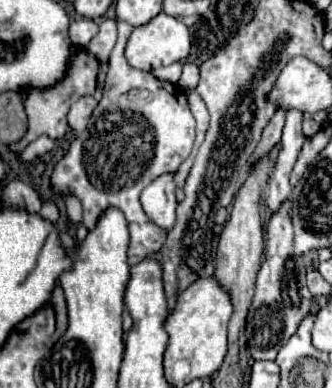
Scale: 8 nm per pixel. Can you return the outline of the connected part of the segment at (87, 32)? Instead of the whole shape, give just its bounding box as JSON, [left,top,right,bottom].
[70,18,99,46]

